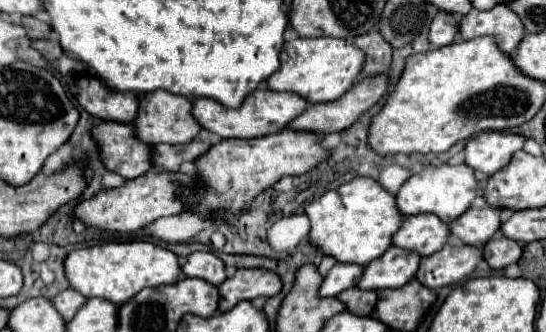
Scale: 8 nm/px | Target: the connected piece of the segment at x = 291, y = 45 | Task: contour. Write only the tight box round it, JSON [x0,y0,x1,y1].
[266,37,364,105]

